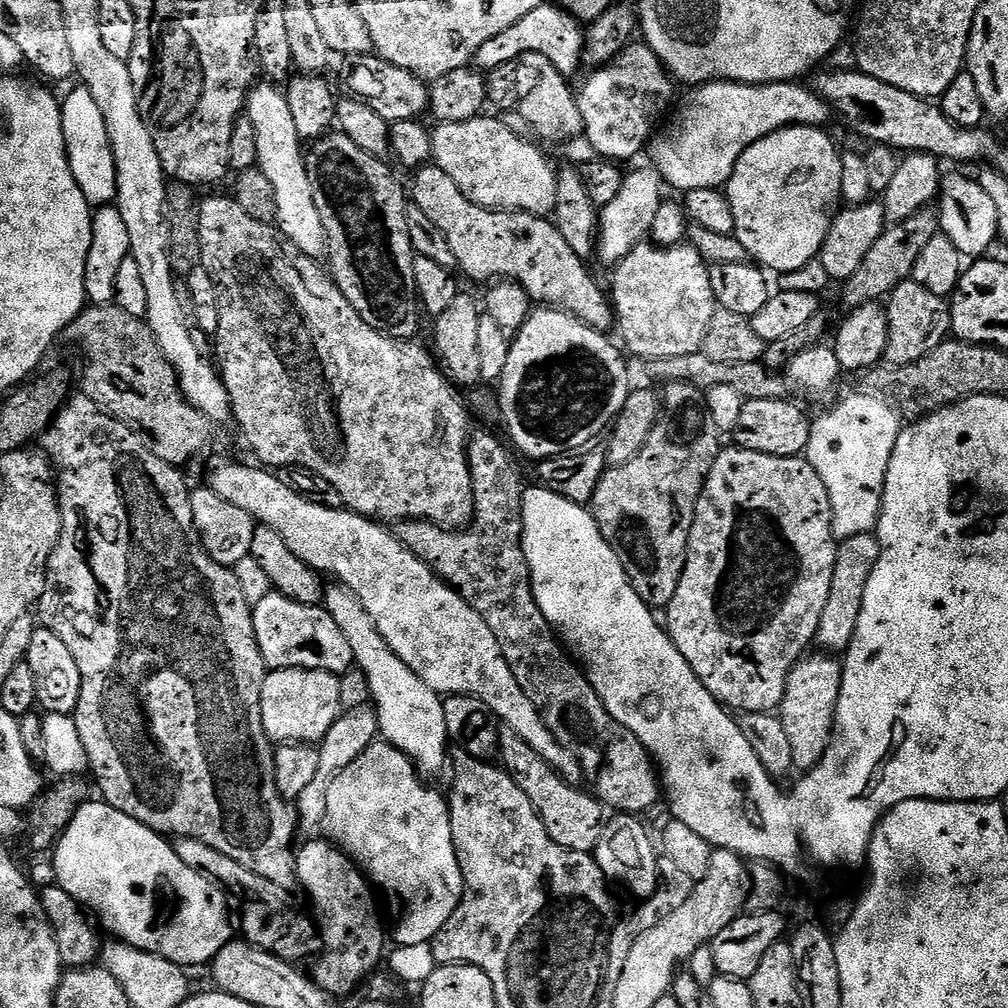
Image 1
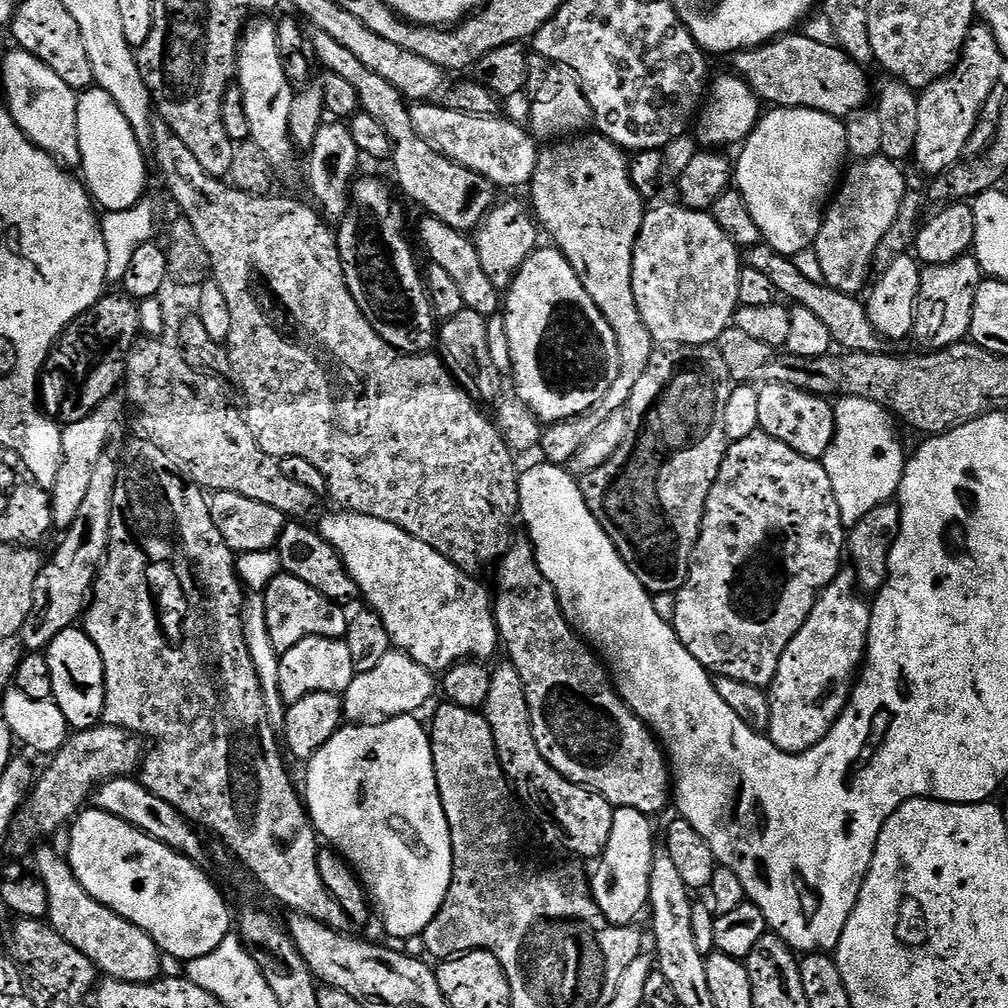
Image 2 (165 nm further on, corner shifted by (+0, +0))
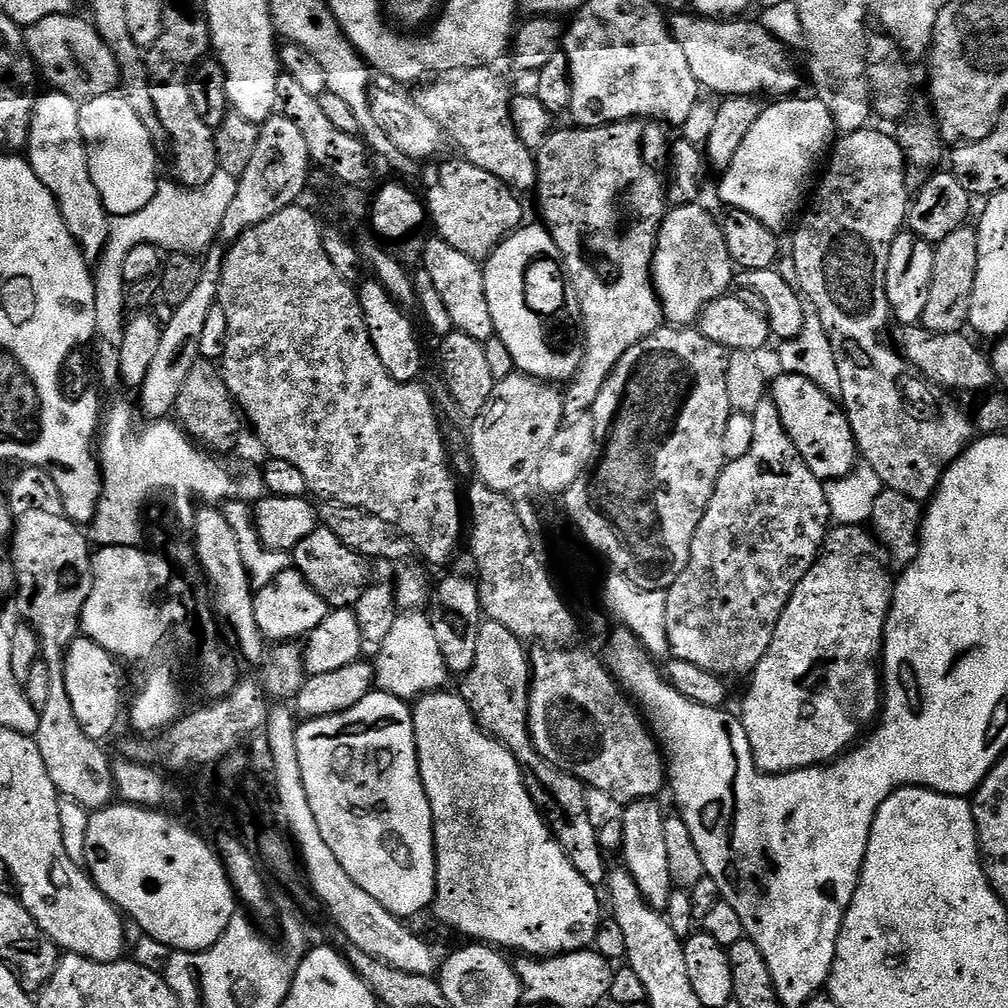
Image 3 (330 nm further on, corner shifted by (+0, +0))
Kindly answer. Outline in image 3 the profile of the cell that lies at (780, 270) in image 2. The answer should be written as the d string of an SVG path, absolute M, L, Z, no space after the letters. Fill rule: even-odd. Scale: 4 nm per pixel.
M904 326L899 329L896 340L899 351L905 361L924 380L933 385L944 388L957 388L960 392L984 392L994 384L994 369L992 361L987 355L976 349L977 341L964 332L954 334L938 334L934 330L926 330L922 326ZM969 336L969 337L968 337ZM972 340L973 341L972 341ZM941 384L941 385L940 385ZM944 387L944 388L943 388Z

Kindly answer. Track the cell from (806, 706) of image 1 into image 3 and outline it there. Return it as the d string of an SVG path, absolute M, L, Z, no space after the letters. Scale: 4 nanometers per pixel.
M841 524L833 527L828 537L824 539L824 547L820 550L820 557L817 558L816 564L808 571L806 578L798 582L786 610L782 610L782 618L778 618L778 626L774 630L770 650L766 650L762 662L758 662L756 669L750 673L752 685L749 686L748 693L744 696L744 709L739 709L738 712L740 719L744 722L746 738L752 747L752 755L756 757L756 766L761 772L769 774L796 772L799 768L815 768L829 763L837 756L843 756L849 748L853 747L861 739L865 729L877 719L882 708L882 672L878 665L881 663L884 651L884 627L888 621L888 612L892 609L894 587L894 576L888 573L888 568L890 569L890 561L885 549L867 527L859 524Z

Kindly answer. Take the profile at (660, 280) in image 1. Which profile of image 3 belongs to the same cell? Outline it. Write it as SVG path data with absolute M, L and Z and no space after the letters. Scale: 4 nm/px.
M697 202L694 204L687 204L681 208L672 208L671 210L665 211L664 220L661 222L660 229L656 234L656 249L652 251L652 285L656 288L656 297L660 299L660 305L664 311L664 319L672 326L695 325L697 321L699 321L701 314L703 314L705 306L717 300L719 296L725 295L725 293L731 289L728 287L734 284L734 265L730 258L730 250L726 250L726 238L720 229L721 221L717 219L717 217L715 220L702 205L703 203Z

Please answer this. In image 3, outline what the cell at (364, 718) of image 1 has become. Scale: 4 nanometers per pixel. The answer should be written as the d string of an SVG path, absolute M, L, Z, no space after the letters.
M404 610L397 615L394 630L390 630L382 650L374 657L374 667L375 687L405 702L415 702L427 692L441 691L450 679L438 638L434 638L431 619L420 610Z

